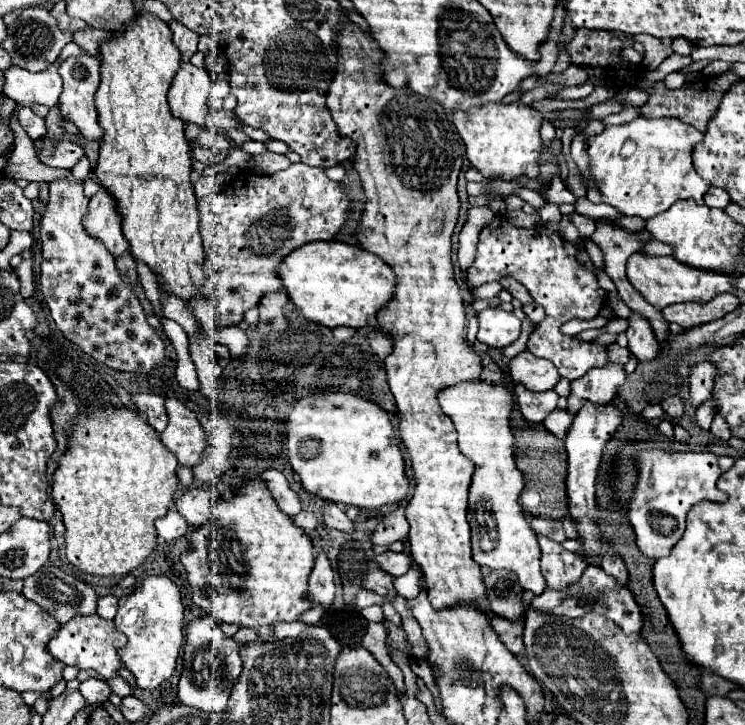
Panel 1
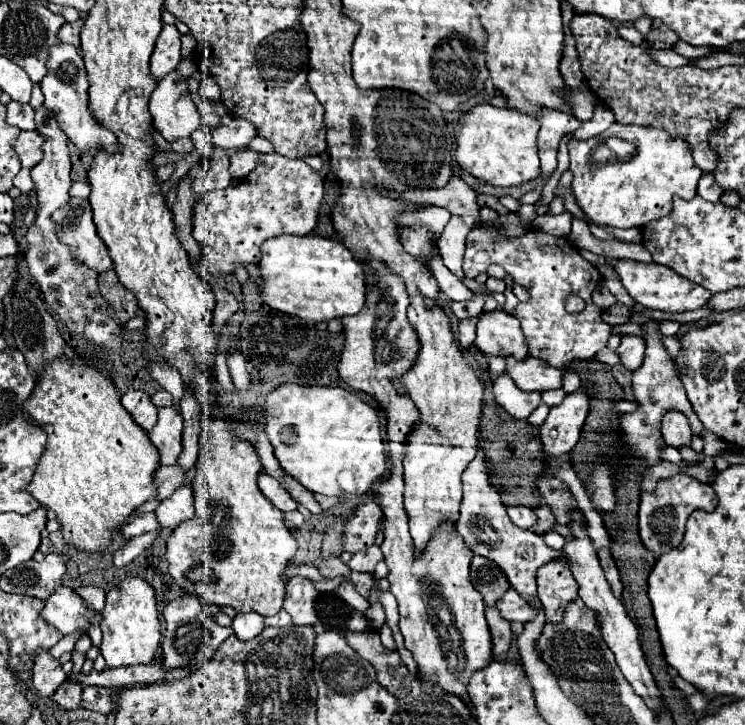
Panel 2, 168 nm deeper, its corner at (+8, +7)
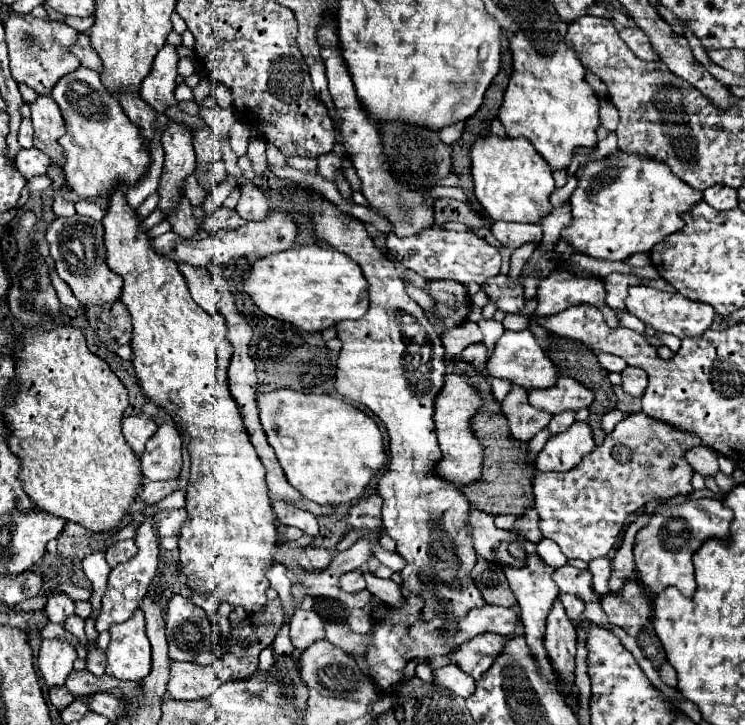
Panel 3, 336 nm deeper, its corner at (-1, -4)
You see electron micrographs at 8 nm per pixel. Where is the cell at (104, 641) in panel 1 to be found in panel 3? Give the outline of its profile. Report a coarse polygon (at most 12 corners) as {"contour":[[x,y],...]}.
{"contour":[[67,595],[49,597],[45,611],[51,623],[63,625],[75,615]]}

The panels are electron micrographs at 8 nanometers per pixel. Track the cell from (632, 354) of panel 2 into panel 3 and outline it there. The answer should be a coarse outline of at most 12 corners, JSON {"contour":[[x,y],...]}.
{"contour":[[625,367],[623,389],[641,397],[647,387],[647,373],[639,367]]}

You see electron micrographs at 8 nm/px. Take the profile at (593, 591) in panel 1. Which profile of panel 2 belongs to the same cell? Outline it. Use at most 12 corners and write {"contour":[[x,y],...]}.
{"contour":[[510,588],[496,602],[502,618],[530,620],[538,614]]}

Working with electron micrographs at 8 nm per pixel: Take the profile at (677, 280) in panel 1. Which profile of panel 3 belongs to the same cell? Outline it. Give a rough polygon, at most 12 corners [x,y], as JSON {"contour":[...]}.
{"contour":[[645,285],[629,287],[625,309],[655,331],[701,335],[711,305]]}

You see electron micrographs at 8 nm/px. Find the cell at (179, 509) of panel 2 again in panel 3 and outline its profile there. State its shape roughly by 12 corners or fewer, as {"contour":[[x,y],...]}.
{"contour":[[165,509],[157,515],[159,537],[179,535],[187,511]]}

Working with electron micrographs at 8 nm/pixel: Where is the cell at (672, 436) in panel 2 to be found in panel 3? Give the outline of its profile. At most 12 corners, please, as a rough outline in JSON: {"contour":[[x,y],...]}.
{"contour":[[691,447],[687,463],[703,477],[719,471],[717,455]]}

